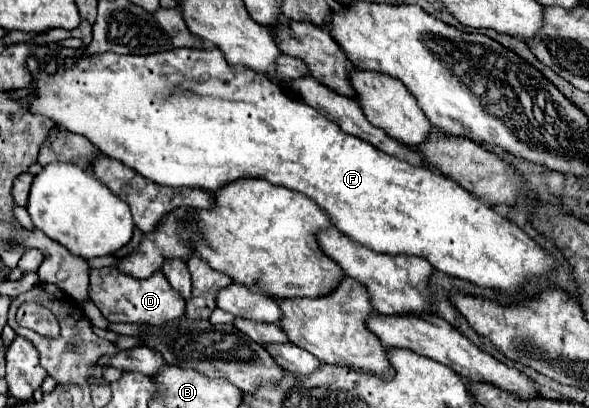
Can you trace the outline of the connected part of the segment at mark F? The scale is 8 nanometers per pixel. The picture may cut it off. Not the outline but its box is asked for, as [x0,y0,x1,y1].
[27,48,555,292]

